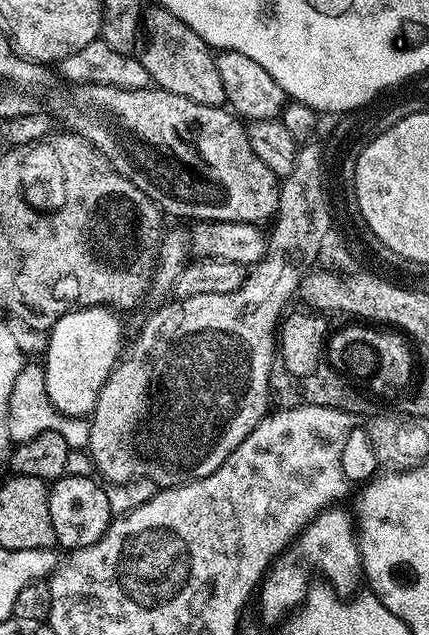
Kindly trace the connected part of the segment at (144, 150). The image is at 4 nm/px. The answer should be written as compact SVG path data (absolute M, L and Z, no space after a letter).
M84 84L68 91L72 92L64 92L56 100L55 111L59 119L69 120L76 127L73 129L94 145L118 174L138 186L138 190L142 190L142 194L150 197L167 215L169 212L188 222L229 220L254 225L275 217L280 192L278 178L270 166L250 150L247 127L227 107L202 106L190 102L190 98L182 98L182 94L170 94L155 86L122 90L101 84Z

